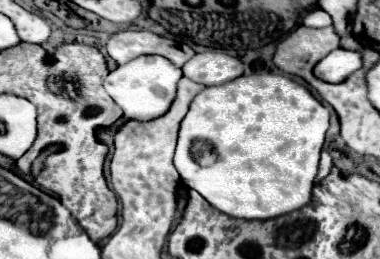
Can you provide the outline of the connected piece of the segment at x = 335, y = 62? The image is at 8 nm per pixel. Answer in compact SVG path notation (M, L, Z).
M332 50L314 66L314 76L324 82L342 82L362 66L362 58L356 52Z

